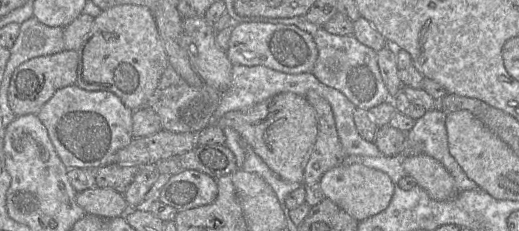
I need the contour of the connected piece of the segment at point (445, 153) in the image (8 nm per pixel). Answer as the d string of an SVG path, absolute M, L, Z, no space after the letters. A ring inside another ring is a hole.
M439 107L427 110L415 120L415 124L406 133L408 156L426 154L438 160L454 178L459 191L473 190L478 185L463 171L450 154L446 130L446 116Z

